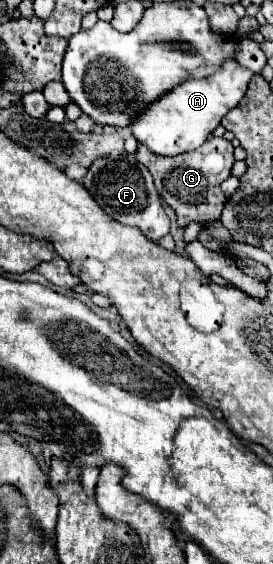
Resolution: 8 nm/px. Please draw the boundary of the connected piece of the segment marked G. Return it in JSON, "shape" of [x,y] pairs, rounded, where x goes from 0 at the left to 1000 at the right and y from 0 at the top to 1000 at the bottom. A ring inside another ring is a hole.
{"shape":[[[769,243],[740,261],[703,271],[645,275],[645,278],[586,278],[557,271],[542,261],[505,257],[498,282],[542,296],[564,314],[564,328],[586,349],[645,374],[652,399],[681,402],[696,392],[755,395],[806,388],[828,349],[806,342],[806,321],[842,314],[842,296],[857,289],[857,261],[821,243]]]}

